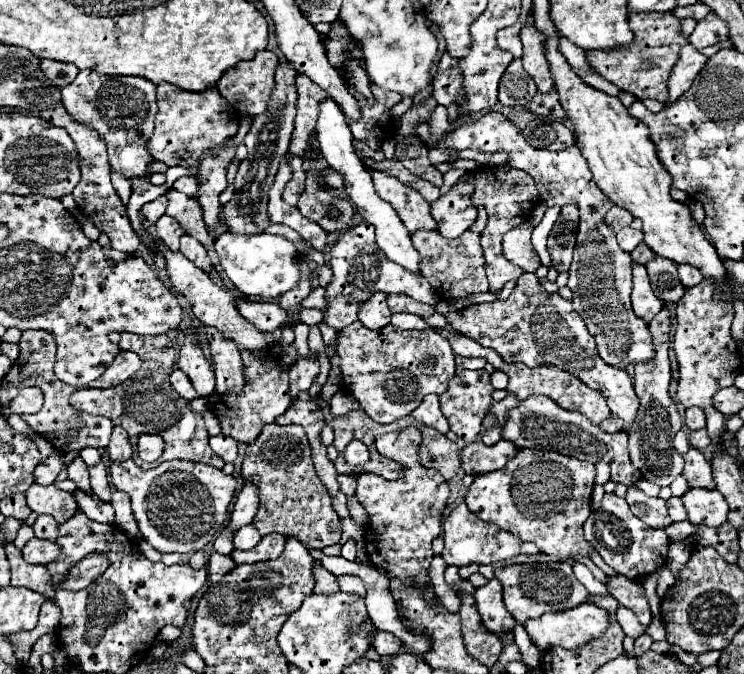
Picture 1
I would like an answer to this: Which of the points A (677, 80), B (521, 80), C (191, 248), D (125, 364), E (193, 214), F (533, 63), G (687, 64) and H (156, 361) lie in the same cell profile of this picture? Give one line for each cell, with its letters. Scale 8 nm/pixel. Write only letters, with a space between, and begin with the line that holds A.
A G
B
C
D
E
F
H

